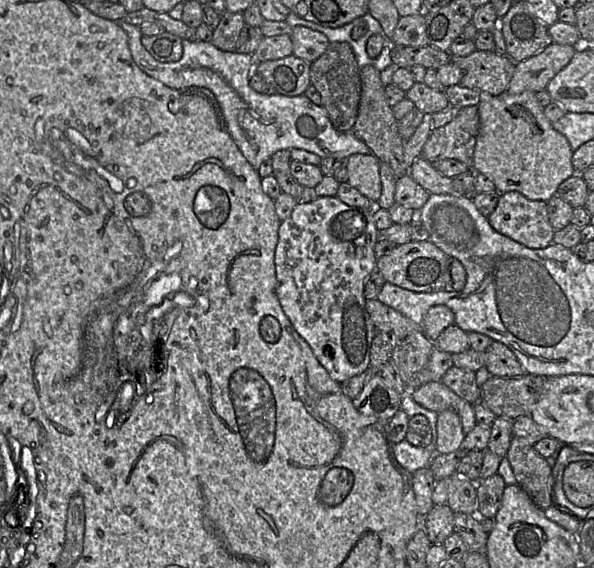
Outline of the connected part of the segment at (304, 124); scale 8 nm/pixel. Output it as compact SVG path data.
M115 21L119 22L119 26L126 32L128 36L128 44L129 44L129 49L132 55L132 58L135 62L135 64L139 67L140 70L142 70L144 73L149 75L150 77L162 82L168 87L171 87L173 89L188 89L188 88L204 88L208 90L212 96L214 97L220 112L225 120L225 123L228 127L228 130L236 143L237 147L240 149L244 157L248 160L248 162L253 166L254 169L258 170L259 166L261 163L266 160L267 158L271 158L271 156L280 150L291 150L291 149L302 149L306 150L312 153L315 153L321 158L335 158L335 159L340 159L340 160L346 160L350 155L352 154L373 154L371 149L356 135L353 133L353 131L347 131L347 132L339 132L337 131L328 116L328 112L326 109L320 105L315 105L311 100L309 100L304 94L295 96L295 97L289 97L281 94L273 94L273 95L265 95L256 92L254 89L250 87L250 77L255 72L255 63L256 61L254 60L253 55L250 54L245 54L245 53L237 53L237 52L226 52L223 50L218 49L216 46L214 46L211 42L204 42L204 41L197 41L197 40L186 40L182 39L182 47L183 47L183 55L180 60L176 62L167 62L167 63L162 63L157 61L152 57L152 55L145 49L145 47L141 43L141 38L142 38L142 32L139 26L135 26L133 24L130 24L125 21Z

